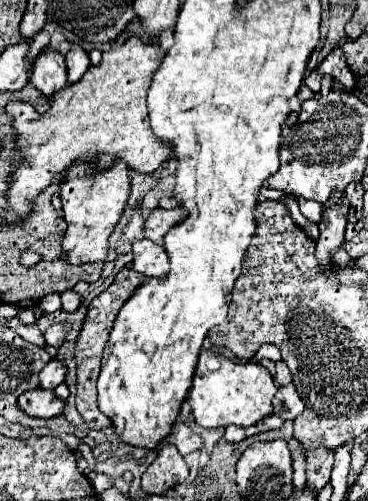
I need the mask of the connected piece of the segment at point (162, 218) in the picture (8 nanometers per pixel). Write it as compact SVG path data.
M157 208L157 210L153 210L145 222L145 238L149 238L155 244L163 244L167 230L173 228L177 222L181 222L181 214L185 214L185 210L181 210L181 208L175 208L175 210Z

